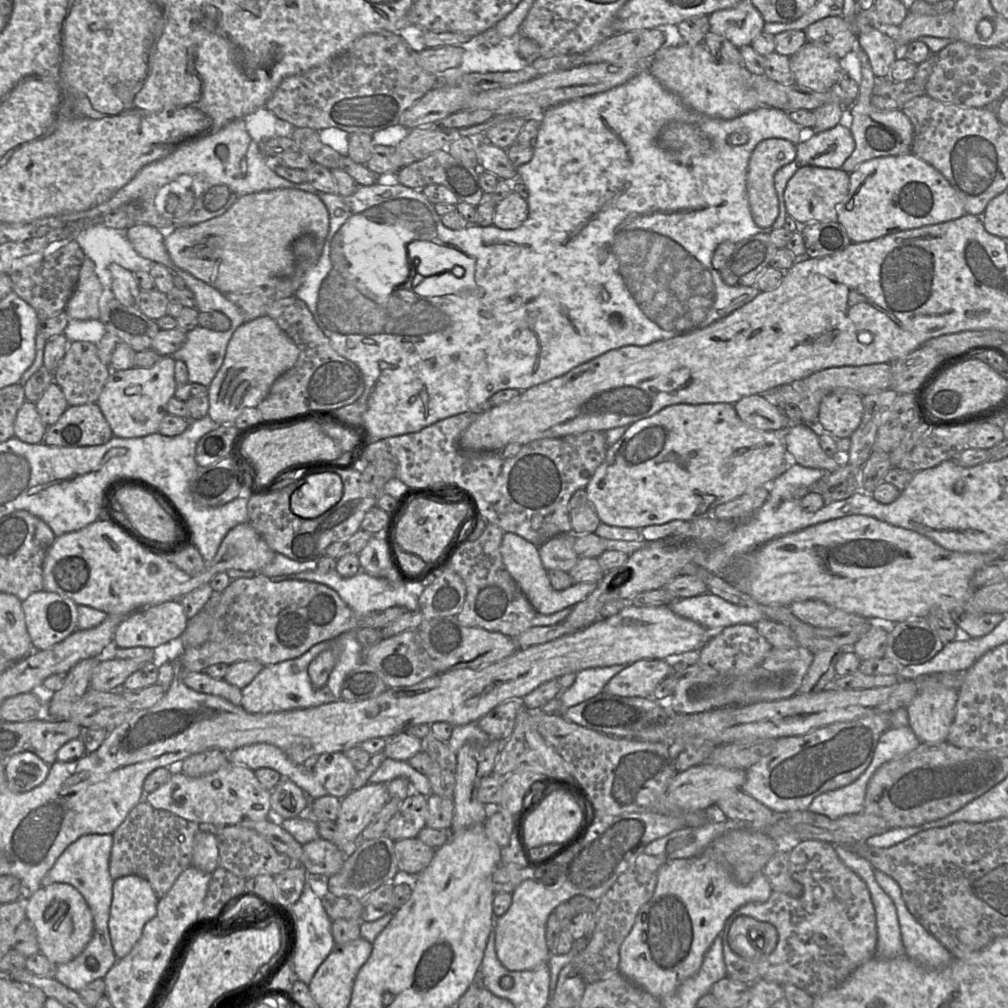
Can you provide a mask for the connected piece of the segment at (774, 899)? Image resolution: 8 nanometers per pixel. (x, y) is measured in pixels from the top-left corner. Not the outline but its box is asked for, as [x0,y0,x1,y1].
[722,840,877,996]

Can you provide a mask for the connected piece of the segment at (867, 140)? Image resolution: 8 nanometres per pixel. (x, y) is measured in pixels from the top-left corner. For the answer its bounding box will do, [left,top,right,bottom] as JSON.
[841,40,913,173]

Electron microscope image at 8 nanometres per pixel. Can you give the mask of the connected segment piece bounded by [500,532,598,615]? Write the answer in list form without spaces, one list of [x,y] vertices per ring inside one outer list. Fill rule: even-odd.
[[[505,532],[500,552],[506,569],[539,614],[553,614],[564,608],[575,606],[597,588],[598,583],[581,582],[573,583],[564,590],[555,590],[551,585],[548,571],[542,564],[539,547],[518,534]]]

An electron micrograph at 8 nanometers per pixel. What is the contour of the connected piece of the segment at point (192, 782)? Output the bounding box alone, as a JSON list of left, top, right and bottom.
[144,762,273,828]

